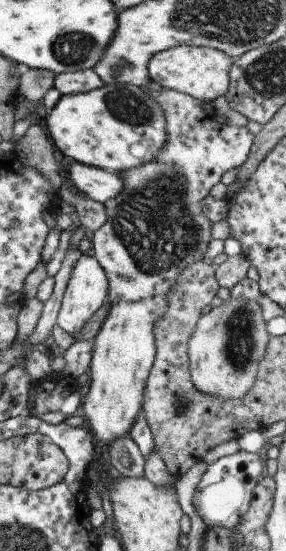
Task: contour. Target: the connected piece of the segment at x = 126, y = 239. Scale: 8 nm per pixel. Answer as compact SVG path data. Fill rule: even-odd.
M160 85L160 92L154 92L152 88L144 86L146 92L150 93L150 96L154 97L154 100L162 106L162 110L166 113L166 122L169 124L169 140L165 143L158 158L152 160L152 162L146 162L142 164L140 168L130 168L128 172L120 172L122 176L122 192L120 196L116 196L114 200L108 200L104 206L106 206L106 212L108 212L108 220L106 224L91 234L90 241L93 243L93 253L98 258L98 262L102 264L102 268L105 268L106 274L110 281L110 294L108 304L110 304L110 316L104 320L104 326L102 326L98 336L94 339L94 354L91 362L91 382L89 391L87 393L86 401L83 404L83 414L85 415L85 421L90 428L90 432L94 434L94 440L98 442L100 448L110 448L114 446L114 442L126 434L131 434L131 428L134 428L134 424L137 423L138 416L141 415L142 408L145 404L145 392L146 386L149 380L151 371L154 368L155 360L157 359L157 326L161 323L162 316L166 316L166 312L170 310L170 290L178 284L178 279L182 276L182 270L190 268L192 264L196 262L209 262L211 259L204 257L208 244L214 238L212 238L212 225L208 218L204 215L201 210L202 200L206 196L213 194L213 188L220 183L224 172L228 170L234 170L234 168L240 168L248 159L254 146L254 138L256 135L252 134L248 128L232 126L232 124L226 124L220 116L214 113L214 109L211 106L211 102L203 102L190 96L184 92L178 92L178 90L172 90L172 88L165 88Z

